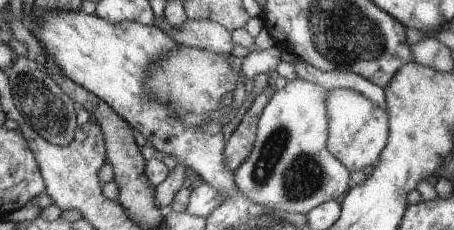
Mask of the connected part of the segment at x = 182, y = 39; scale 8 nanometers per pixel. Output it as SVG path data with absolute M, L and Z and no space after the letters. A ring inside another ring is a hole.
M154 16L152 26L164 31L180 45L203 48L219 55L230 56L235 44L231 32L212 21L186 18L184 24L173 27L165 17Z

